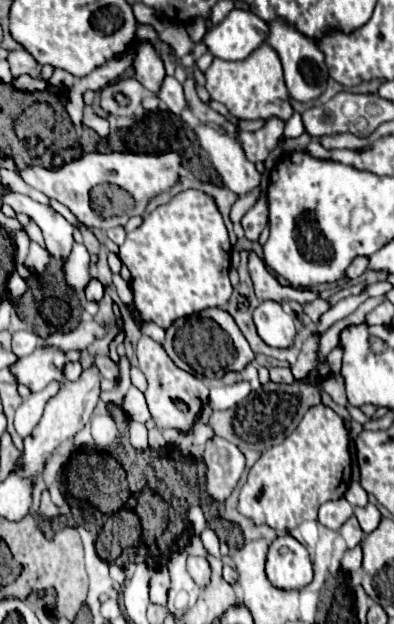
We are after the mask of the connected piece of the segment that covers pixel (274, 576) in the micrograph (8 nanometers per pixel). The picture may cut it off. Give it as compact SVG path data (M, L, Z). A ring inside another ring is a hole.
M290 534L278 536L270 544L266 574L276 588L294 590L312 582L312 560L308 550ZM280 548L288 548L280 554Z

